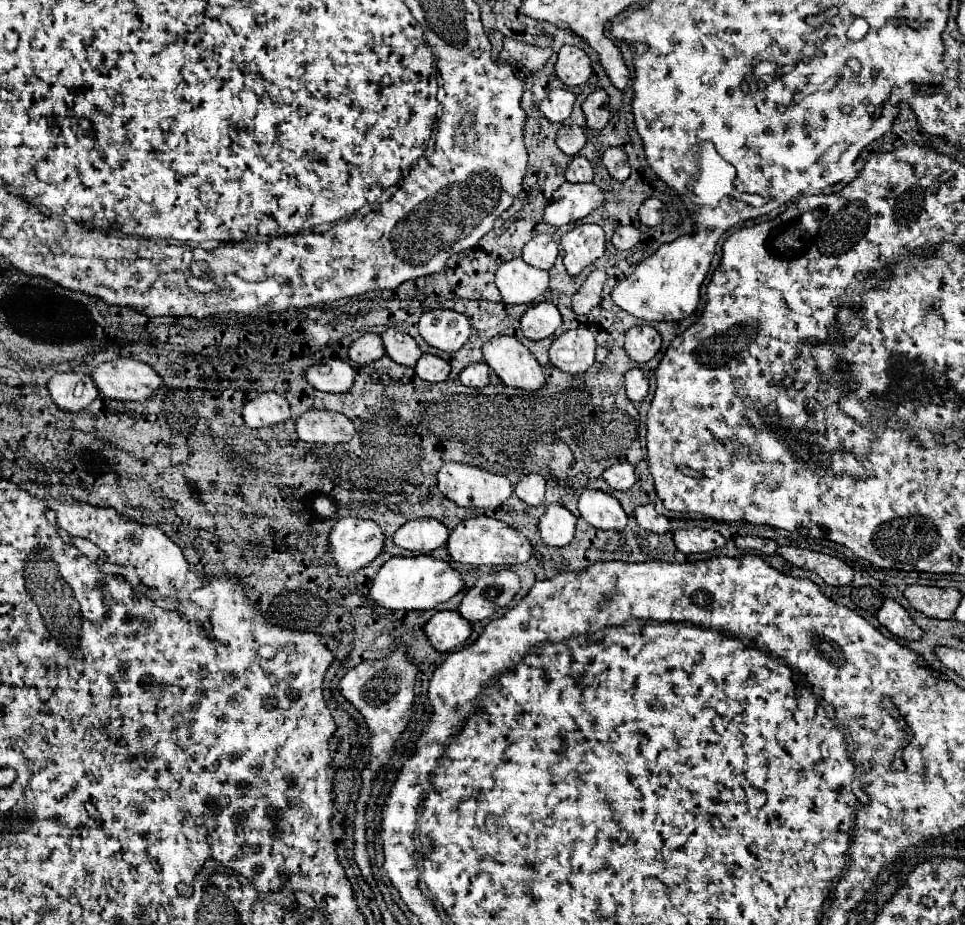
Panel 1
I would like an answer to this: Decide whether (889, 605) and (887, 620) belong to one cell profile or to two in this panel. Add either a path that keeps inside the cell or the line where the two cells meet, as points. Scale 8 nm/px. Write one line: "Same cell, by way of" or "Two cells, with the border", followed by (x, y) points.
Same cell, by way of (890, 613)

